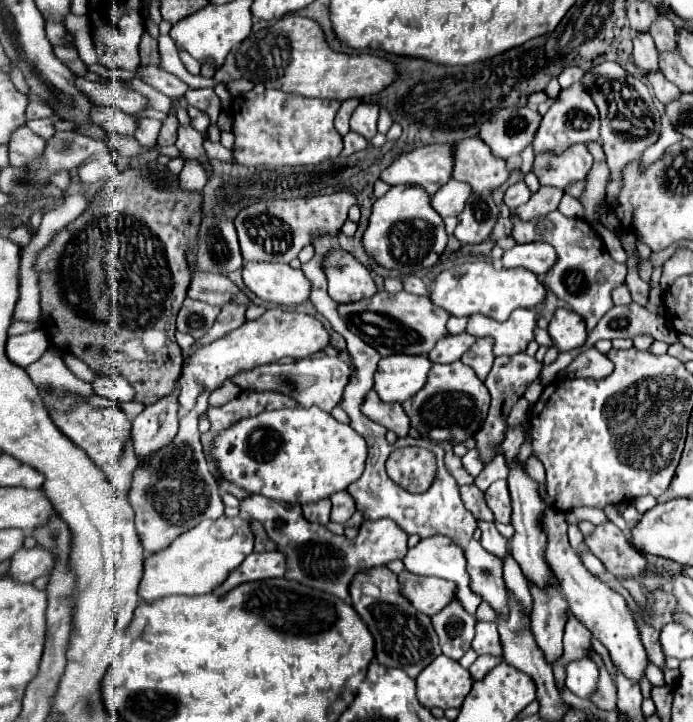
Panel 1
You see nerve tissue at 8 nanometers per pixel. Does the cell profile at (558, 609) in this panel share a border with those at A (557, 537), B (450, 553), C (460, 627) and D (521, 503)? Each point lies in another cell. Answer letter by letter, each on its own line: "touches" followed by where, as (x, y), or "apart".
A: touches (563, 597)
B: apart
C: apart
D: touches (536, 585)

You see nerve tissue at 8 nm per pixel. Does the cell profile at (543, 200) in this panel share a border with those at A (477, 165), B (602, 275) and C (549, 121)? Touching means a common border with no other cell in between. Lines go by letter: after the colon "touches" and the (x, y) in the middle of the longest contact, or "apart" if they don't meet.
A: apart
B: touches (532, 218)
C: apart

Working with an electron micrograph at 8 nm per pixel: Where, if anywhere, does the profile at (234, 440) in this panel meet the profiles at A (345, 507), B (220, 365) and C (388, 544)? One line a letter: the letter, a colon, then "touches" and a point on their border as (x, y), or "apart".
A: touches (337, 491)
B: apart
C: touches (276, 500)

